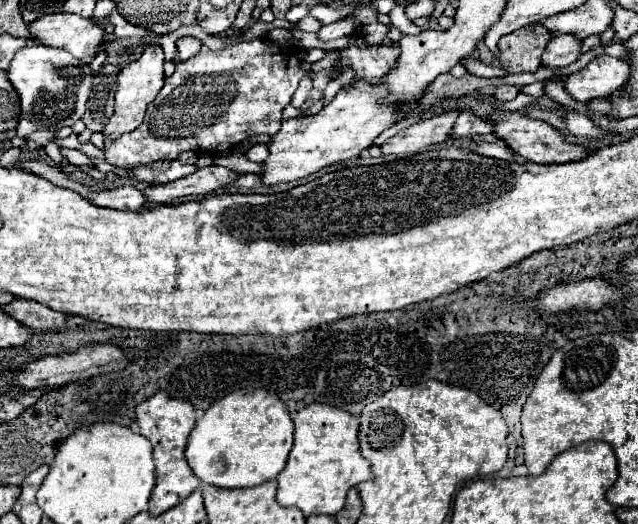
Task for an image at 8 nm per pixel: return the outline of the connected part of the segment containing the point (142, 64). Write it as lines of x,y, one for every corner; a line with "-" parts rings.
144,44
142,54
126,64
120,74
118,74
118,86
116,86
116,104
114,104
114,116
108,120
104,134
118,138
126,132
136,130
142,124
146,106
156,98
164,84
164,56
162,56
162,46
156,44

